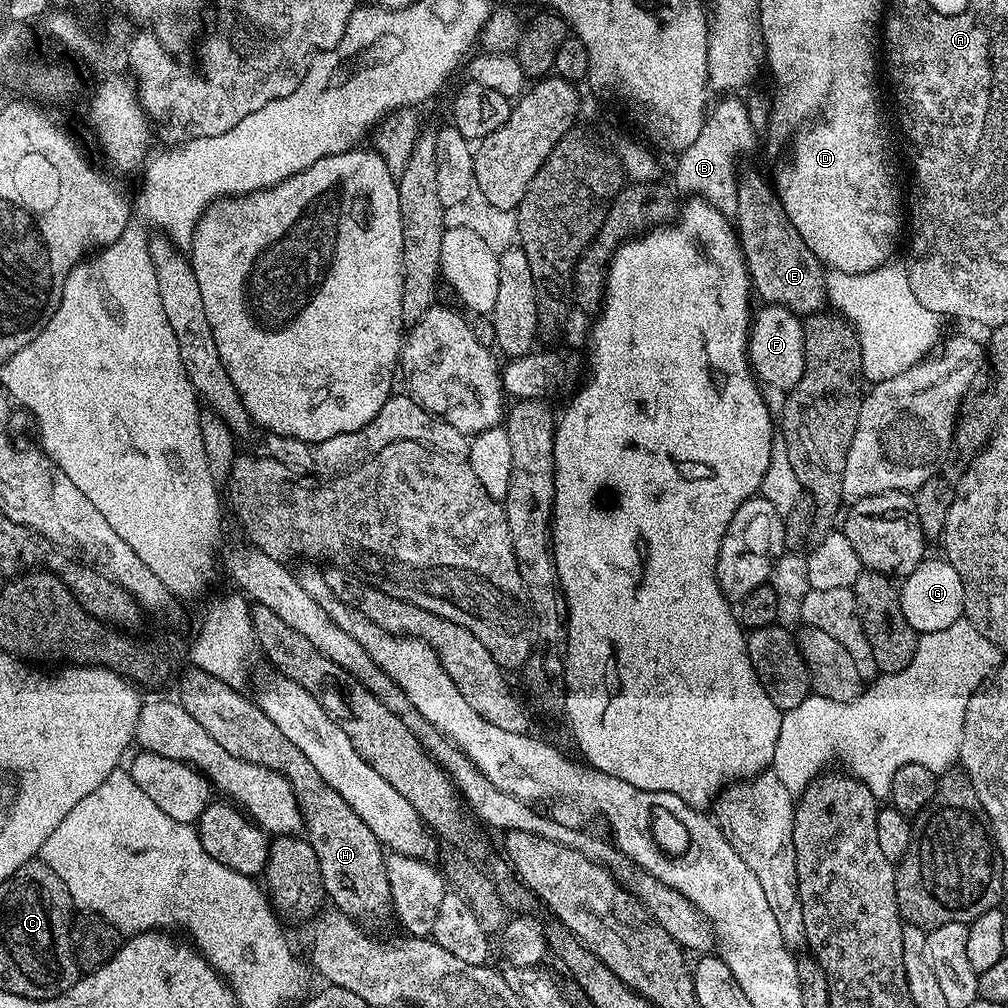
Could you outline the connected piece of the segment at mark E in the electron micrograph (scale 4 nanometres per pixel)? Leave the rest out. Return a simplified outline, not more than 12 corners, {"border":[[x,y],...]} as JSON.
{"border":[[741,171],[734,227],[764,304],[812,316],[826,269],[771,183]]}

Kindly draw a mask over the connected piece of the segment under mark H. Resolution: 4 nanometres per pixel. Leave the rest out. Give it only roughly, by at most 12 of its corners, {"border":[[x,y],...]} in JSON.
{"border":[[193,667],[178,702],[242,762],[290,782],[324,895],[393,915],[386,852],[259,703]]}

